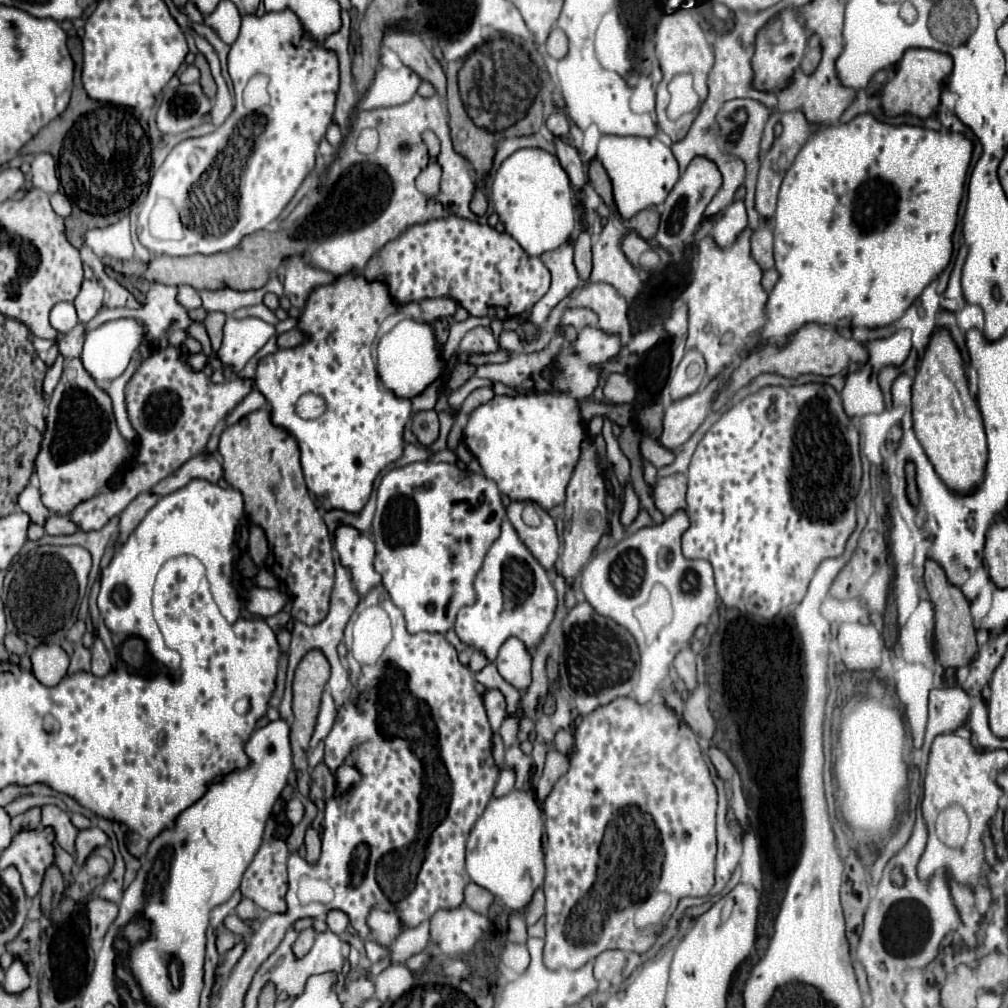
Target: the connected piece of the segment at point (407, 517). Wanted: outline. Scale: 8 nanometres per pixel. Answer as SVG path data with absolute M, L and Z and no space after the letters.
M409 463L391 469L381 479L377 489L377 511L371 527L377 549L375 571L383 575L383 587L389 591L393 603L403 611L409 633L447 633L455 623L457 611L475 603L473 579L483 565L487 549L499 537L503 517L505 507L495 481L451 463Z

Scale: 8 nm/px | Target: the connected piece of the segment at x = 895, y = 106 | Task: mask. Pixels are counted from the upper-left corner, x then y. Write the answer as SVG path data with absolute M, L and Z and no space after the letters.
M909 49L909 51L905 51L903 59L897 63L895 69L897 69L895 77L889 79L879 91L883 113L889 117L911 113L919 119L927 119L929 115L933 115L935 109L939 107L941 87L945 85L949 73L953 69L951 57L945 53L929 51L929 49Z

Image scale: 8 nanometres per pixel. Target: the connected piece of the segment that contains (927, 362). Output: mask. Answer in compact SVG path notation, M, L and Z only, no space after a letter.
M939 327L931 335L927 351L917 367L911 387L913 393L913 429L931 459L937 475L957 493L969 493L983 479L987 461L987 443L983 419L975 397L971 397L961 353L949 331Z

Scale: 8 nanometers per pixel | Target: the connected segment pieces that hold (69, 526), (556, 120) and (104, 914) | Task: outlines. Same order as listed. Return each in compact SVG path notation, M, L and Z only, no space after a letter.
M51 513L45 521L45 531L49 535L63 535L63 533L75 533L77 527L69 521L69 517L63 517L63 515L55 515Z
M563 109L555 111L549 115L547 119L547 129L553 133L553 135L559 135L559 137L565 137L567 135L567 129L569 129L569 121L567 121L567 115Z
M93 897L87 903L87 919L89 919L89 929L91 929L91 937L93 939L103 939L103 935L107 933L109 925L115 921L117 917L117 905L107 901L107 899L99 899Z

